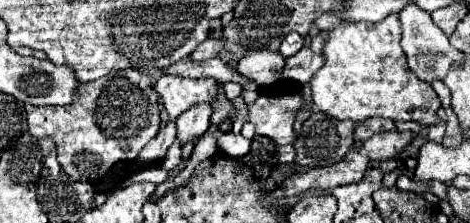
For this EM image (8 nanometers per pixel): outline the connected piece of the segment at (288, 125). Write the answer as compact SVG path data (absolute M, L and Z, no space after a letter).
M303 92L285 94L285 96L265 96L261 94L255 104L249 106L249 122L255 124L255 132L275 140L275 144L293 144L295 134L295 120L299 110L307 104Z

